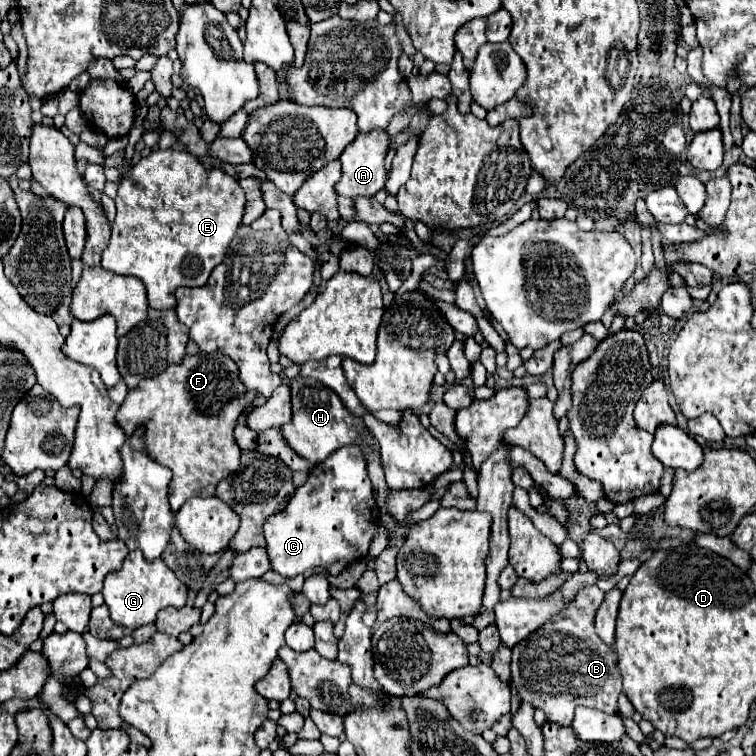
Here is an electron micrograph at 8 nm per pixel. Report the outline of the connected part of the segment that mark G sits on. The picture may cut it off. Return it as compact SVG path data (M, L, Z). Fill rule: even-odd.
M139 550L129 552L121 570L107 574L101 592L111 612L111 620L129 630L137 630L145 624L153 624L159 610L167 606L183 608L187 600L187 590L183 588L179 578L165 566L165 562L159 558L155 560L155 564L147 564L147 560L143 560L143 554Z

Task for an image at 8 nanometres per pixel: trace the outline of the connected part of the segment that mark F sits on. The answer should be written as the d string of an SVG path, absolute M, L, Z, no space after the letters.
M195 354L185 356L181 364L171 364L167 370L153 378L145 378L139 382L137 388L129 390L125 402L115 414L115 422L123 428L125 436L129 438L129 428L143 428L143 444L145 452L151 460L167 466L173 472L169 482L169 502L171 510L177 512L187 498L193 496L213 496L219 480L227 478L231 472L239 468L239 446L233 438L233 428L237 416L243 412L245 406L253 402L255 394L247 392L239 380L239 370L235 362L223 354Z

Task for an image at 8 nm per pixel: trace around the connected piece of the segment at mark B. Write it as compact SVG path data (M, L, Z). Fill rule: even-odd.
M597 586L581 588L557 616L547 620L513 648L513 686L521 700L541 708L549 722L571 726L573 710L577 706L617 714L617 696L623 690L617 654L595 634L595 612L601 602L603 592Z

